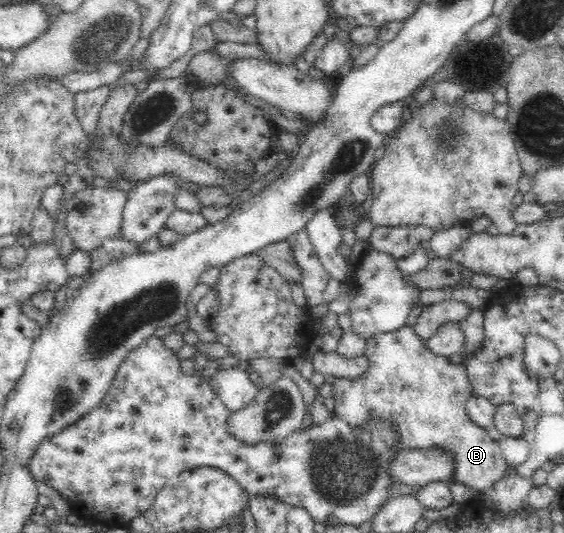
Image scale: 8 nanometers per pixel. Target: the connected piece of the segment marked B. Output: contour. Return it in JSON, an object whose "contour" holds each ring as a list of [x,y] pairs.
{"contour":[[[403,326],[401,329],[395,331],[389,331],[389,333],[380,333],[379,335],[373,335],[371,339],[366,341],[366,349],[364,355],[367,355],[370,365],[368,371],[361,375],[359,379],[347,379],[339,378],[334,383],[334,410],[330,415],[334,415],[341,421],[347,422],[347,425],[351,429],[361,429],[365,427],[369,421],[373,419],[388,419],[390,423],[393,424],[394,430],[397,432],[398,440],[394,447],[399,450],[419,450],[419,449],[442,449],[445,453],[451,456],[454,466],[452,467],[452,476],[450,481],[452,483],[461,483],[465,487],[469,487],[473,491],[479,493],[493,487],[495,484],[499,483],[505,475],[507,475],[508,468],[510,465],[505,461],[502,451],[500,450],[498,442],[493,440],[485,429],[481,429],[476,423],[473,423],[468,416],[466,403],[468,399],[472,396],[471,386],[469,385],[469,380],[465,377],[465,368],[461,364],[453,364],[448,361],[447,357],[442,357],[432,353],[425,344],[419,339],[419,336],[414,330],[414,326]]]}

